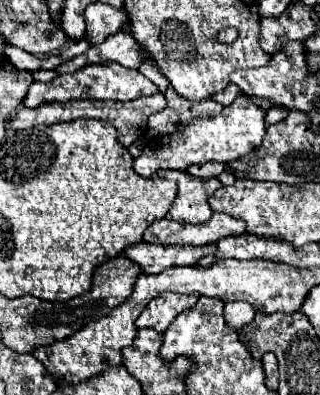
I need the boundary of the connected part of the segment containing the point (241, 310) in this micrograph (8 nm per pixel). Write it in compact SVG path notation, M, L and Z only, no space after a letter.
M243 301L227 302L223 311L227 324L236 330L239 330L243 325L250 323L253 320L255 313L255 309L253 309L249 303Z

